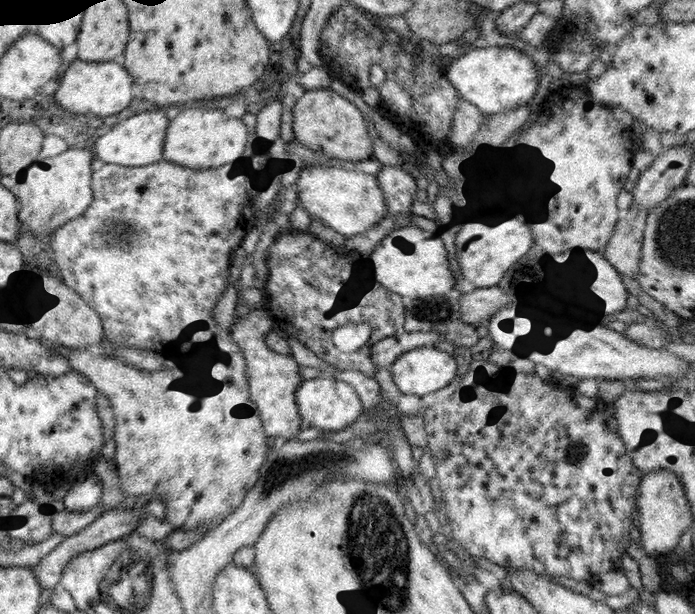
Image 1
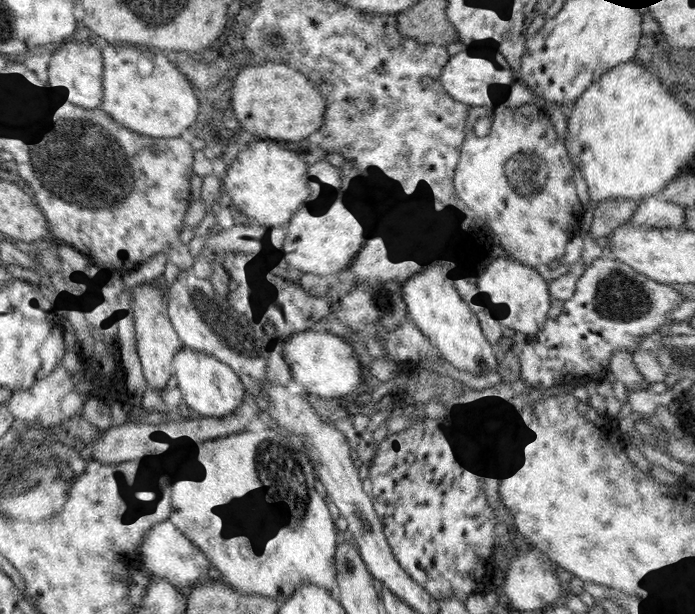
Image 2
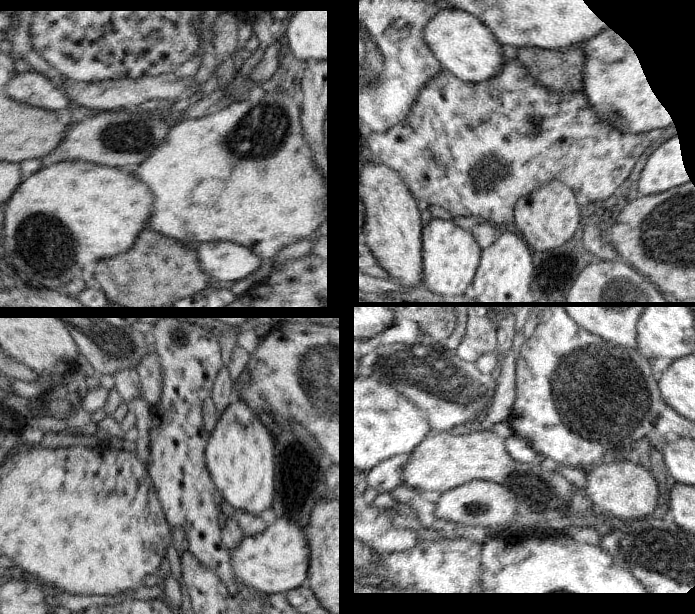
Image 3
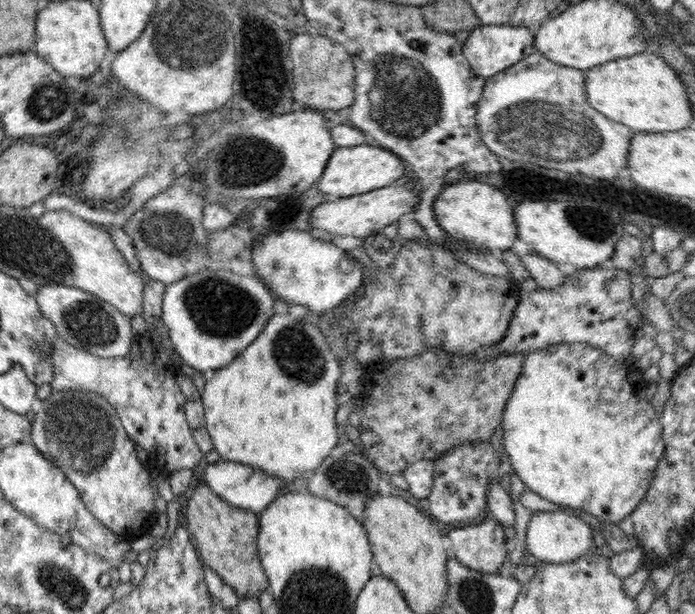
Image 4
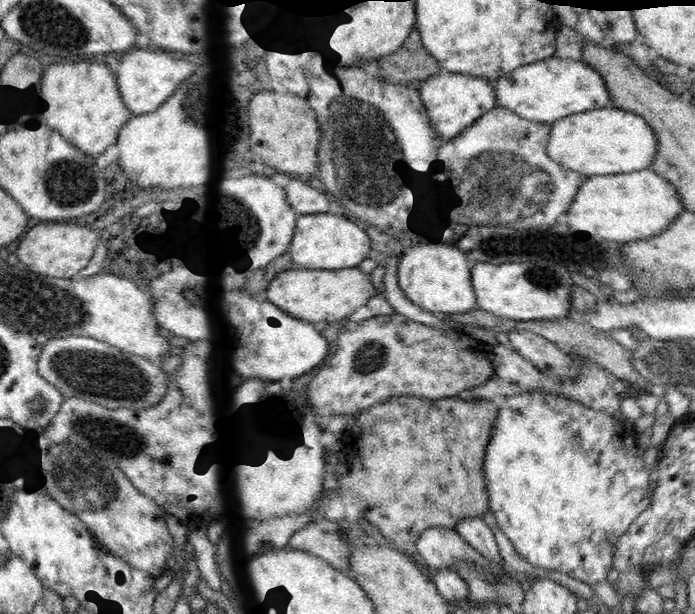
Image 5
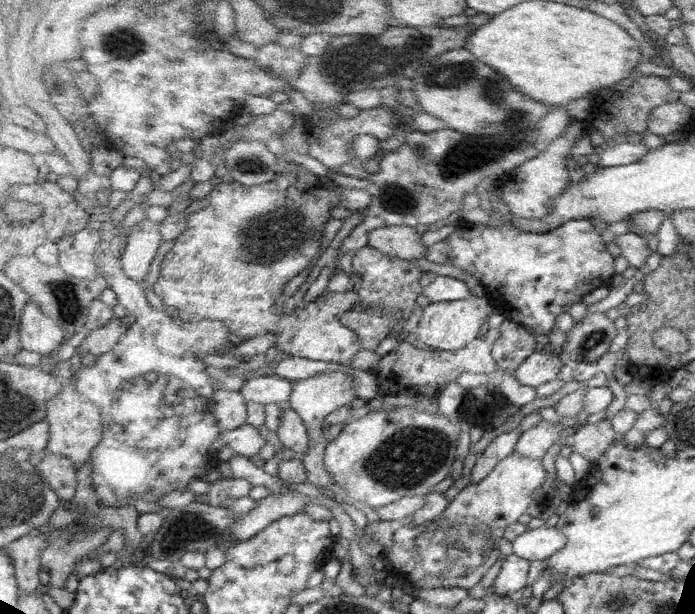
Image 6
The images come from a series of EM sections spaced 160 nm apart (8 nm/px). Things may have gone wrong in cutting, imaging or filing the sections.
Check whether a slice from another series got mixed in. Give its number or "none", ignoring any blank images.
6

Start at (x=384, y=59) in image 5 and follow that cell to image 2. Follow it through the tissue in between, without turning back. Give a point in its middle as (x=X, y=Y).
(x=426, y=23)

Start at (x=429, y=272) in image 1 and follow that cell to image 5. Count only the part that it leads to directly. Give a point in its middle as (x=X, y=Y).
(x=324, y=241)

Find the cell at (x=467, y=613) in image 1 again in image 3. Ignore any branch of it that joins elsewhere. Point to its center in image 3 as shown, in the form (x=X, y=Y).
(x=237, y=173)

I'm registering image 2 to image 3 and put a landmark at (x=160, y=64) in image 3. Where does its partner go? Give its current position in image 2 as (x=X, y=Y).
(x=380, y=503)

